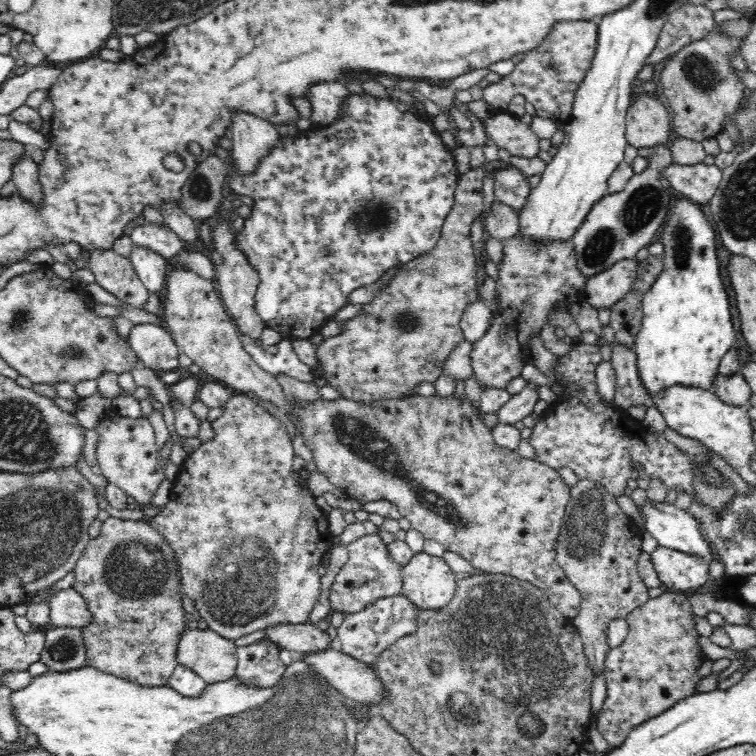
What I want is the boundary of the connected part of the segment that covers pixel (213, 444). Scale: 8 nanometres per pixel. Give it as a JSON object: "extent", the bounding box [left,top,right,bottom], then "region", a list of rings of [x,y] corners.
{"extent":[147,394,334,640],"region":[[[231,394],[224,404],[223,414],[211,422],[215,435],[211,441],[201,443],[199,448],[190,453],[181,465],[176,478],[172,481],[169,502],[154,517],[147,520],[148,524],[160,532],[176,554],[179,564],[181,590],[183,594],[194,600],[196,616],[207,622],[210,630],[230,640],[238,640],[246,634],[256,630],[274,626],[274,624],[302,624],[308,622],[309,614],[315,608],[321,594],[321,577],[318,567],[323,565],[324,559],[333,546],[334,535],[329,533],[327,508],[322,502],[316,501],[310,489],[300,486],[293,477],[292,461],[295,456],[293,442],[288,435],[286,425],[276,416],[270,414],[249,395]]]}

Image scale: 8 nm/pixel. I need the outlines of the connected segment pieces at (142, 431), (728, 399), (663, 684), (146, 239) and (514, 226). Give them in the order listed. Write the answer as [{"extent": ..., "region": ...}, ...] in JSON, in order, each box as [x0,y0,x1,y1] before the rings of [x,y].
[{"extent":[94,411,165,504],"region":[[[109,411],[94,429],[99,433],[95,458],[101,474],[110,484],[133,496],[138,504],[150,504],[165,475],[164,466],[158,463],[156,437],[148,419],[124,417]]]},{"extent":[711,371,753,407],"region":[[[740,371],[732,376],[724,376],[724,378],[721,374],[716,374],[711,390],[726,404],[750,407],[750,396],[752,396],[753,390]]]},{"extent":[596,591,705,748],"region":[[[666,591],[658,598],[649,598],[640,608],[635,608],[625,620],[629,626],[628,636],[620,646],[608,651],[604,662],[607,695],[596,719],[598,732],[613,748],[618,748],[628,738],[632,728],[666,712],[687,696],[694,696],[701,679],[698,670],[705,660],[698,643],[699,634],[694,627],[692,605],[686,594]]]},{"extent":[129,221,184,259],"region":[[[146,221],[145,225],[138,225],[132,229],[132,233],[129,236],[133,240],[133,244],[136,246],[144,246],[160,254],[164,259],[172,258],[176,253],[179,253],[184,248],[183,240],[180,240],[179,235],[173,231],[169,226],[156,225],[155,223],[149,223]]]},{"extent":[485,200,518,241],"region":[[[495,200],[490,211],[485,214],[485,236],[503,241],[518,235],[518,216],[516,209]]]}]

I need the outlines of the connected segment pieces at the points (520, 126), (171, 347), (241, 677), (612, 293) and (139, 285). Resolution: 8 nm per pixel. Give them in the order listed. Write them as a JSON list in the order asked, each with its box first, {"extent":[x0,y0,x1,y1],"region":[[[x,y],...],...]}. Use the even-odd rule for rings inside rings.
[{"extent":[483,112,540,158],"region":[[[507,112],[497,113],[488,118],[483,127],[487,135],[499,148],[506,148],[512,156],[534,158],[537,156],[540,138],[530,129],[530,125],[521,122]]]},{"extent":[128,324,178,373],"region":[[[138,324],[128,336],[132,350],[146,367],[164,373],[178,368],[178,347],[165,326]]]},{"extent":[236,638,284,688],"region":[[[266,638],[237,648],[236,679],[250,687],[270,688],[284,675],[281,649]]]},{"extent":[586,257,638,310],"region":[[[636,257],[622,259],[613,264],[608,270],[599,272],[587,279],[586,302],[596,310],[599,308],[611,308],[618,300],[624,298],[630,292],[636,278],[638,261]]]},{"extent":[89,249,149,308],"region":[[[114,249],[92,250],[89,253],[89,270],[94,273],[95,282],[136,308],[146,303],[149,292],[129,257],[116,253]]]}]

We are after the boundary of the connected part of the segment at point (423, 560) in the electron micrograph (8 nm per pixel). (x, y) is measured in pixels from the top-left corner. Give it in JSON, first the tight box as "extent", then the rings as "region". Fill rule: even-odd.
{"extent":[401,551,459,611],"region":[[[422,551],[403,567],[401,595],[420,611],[438,611],[453,600],[459,576],[452,573],[443,558]]]}

